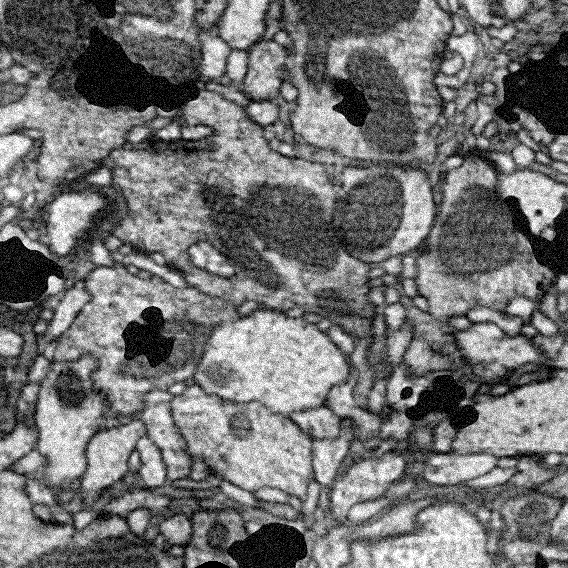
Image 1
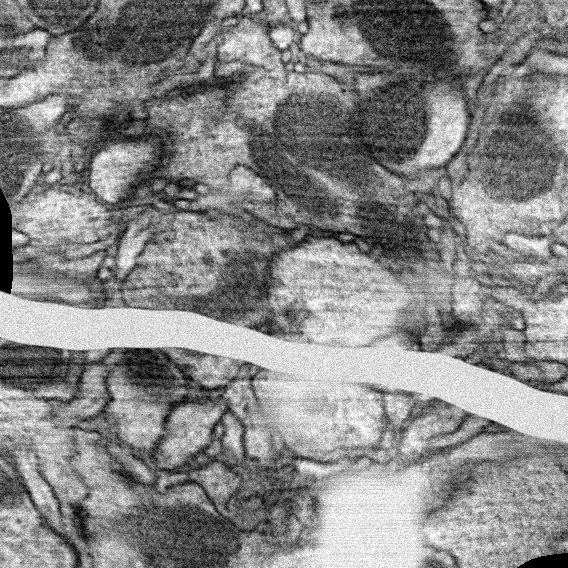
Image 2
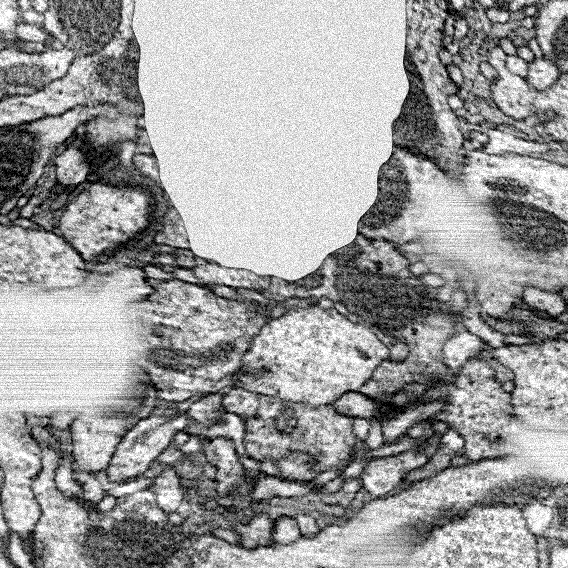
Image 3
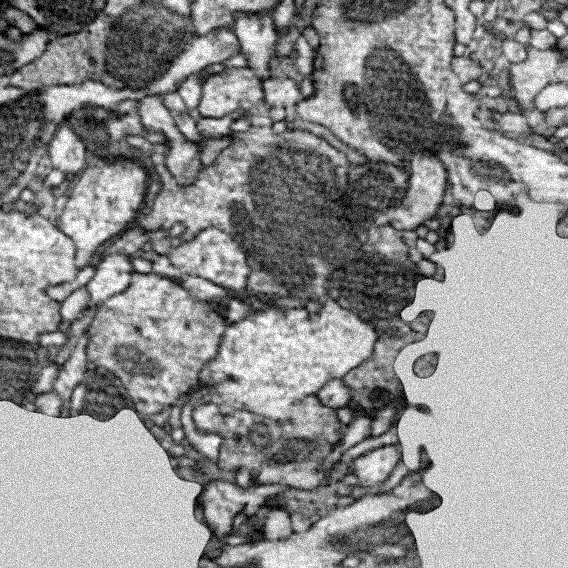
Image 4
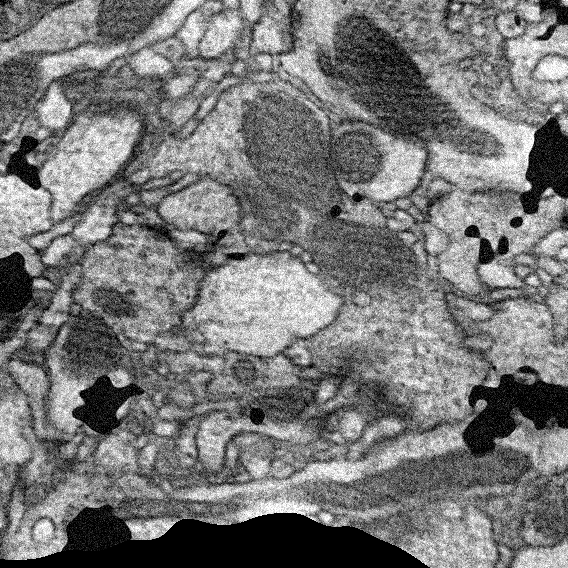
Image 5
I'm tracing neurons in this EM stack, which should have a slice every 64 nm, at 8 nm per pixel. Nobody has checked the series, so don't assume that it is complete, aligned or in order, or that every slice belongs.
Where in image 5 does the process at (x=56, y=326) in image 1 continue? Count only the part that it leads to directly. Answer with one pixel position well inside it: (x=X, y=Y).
(x=102, y=215)

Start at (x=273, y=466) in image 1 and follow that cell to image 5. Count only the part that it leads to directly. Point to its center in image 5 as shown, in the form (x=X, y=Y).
(x=234, y=375)

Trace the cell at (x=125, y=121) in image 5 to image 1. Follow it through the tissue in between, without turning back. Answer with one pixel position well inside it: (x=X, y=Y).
(x=71, y=218)

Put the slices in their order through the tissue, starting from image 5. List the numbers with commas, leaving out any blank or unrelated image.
5, 4, 3, 2, 1

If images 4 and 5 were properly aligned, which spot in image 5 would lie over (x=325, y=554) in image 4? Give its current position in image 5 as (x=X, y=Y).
(x=303, y=503)

